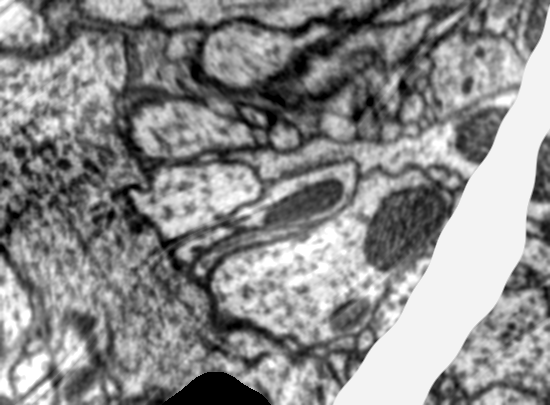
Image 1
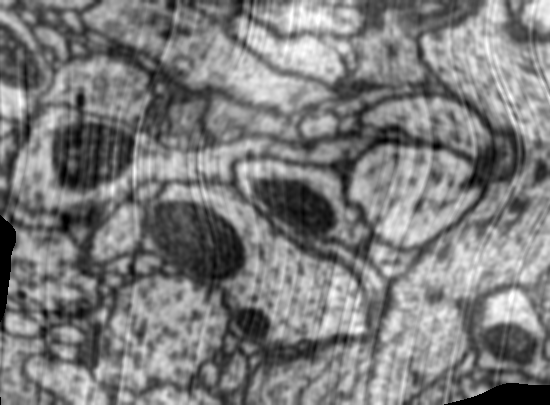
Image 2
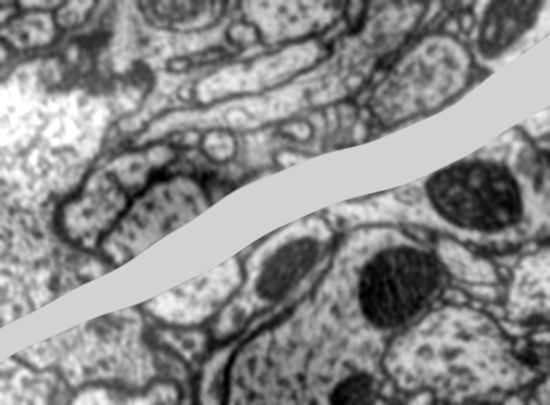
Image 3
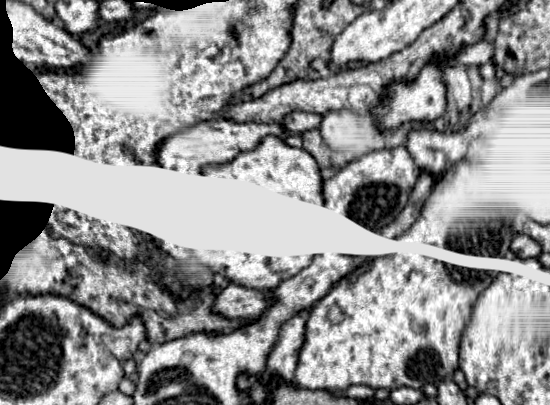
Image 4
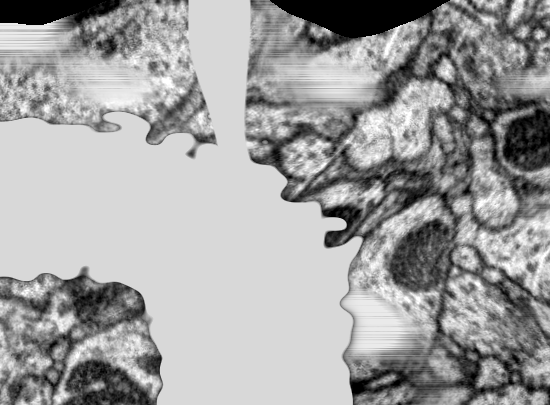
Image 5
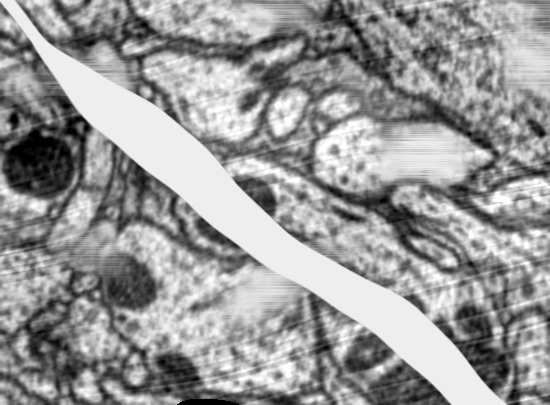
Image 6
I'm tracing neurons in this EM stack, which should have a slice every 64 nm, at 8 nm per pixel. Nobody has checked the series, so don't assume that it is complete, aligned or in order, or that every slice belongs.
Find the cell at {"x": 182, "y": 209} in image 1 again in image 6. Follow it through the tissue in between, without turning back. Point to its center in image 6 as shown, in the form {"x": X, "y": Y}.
{"x": 353, "y": 159}

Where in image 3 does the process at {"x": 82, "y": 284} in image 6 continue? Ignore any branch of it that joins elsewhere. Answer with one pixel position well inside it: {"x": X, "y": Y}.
{"x": 456, "y": 296}

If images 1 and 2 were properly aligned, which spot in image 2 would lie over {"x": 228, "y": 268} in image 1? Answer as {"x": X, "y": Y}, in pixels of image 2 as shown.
{"x": 345, "y": 282}

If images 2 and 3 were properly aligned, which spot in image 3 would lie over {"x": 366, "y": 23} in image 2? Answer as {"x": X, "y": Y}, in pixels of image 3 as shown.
{"x": 151, "y": 72}

